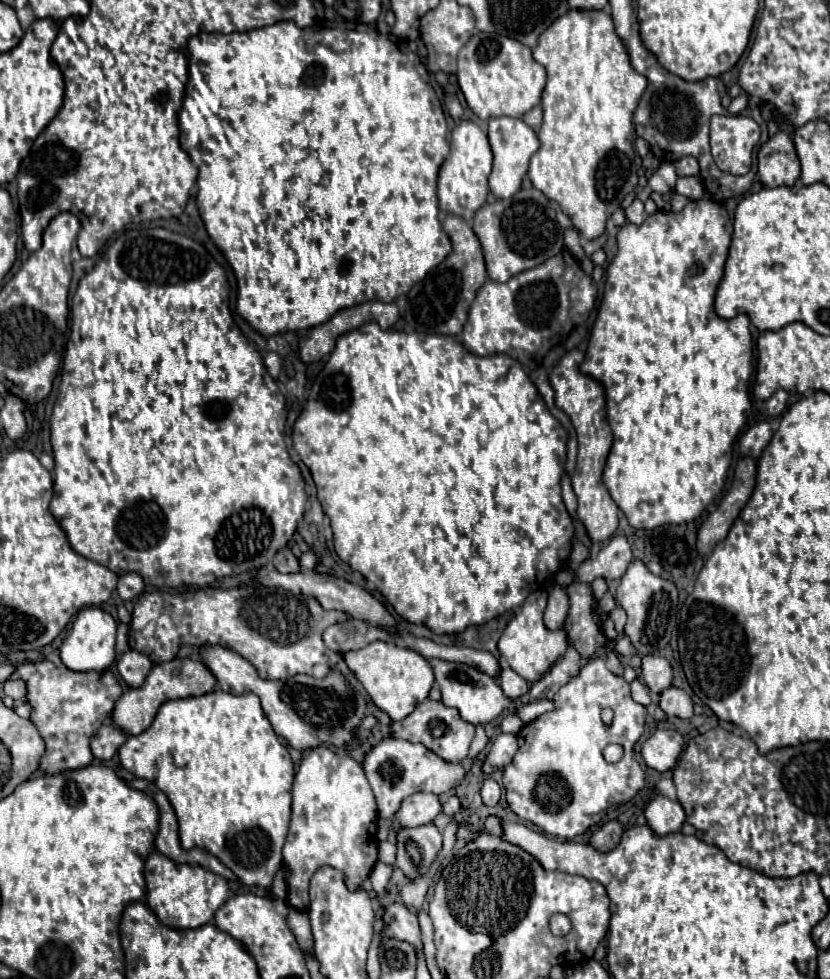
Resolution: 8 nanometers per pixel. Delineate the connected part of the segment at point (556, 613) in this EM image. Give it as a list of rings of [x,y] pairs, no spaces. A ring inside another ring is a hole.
[[[554,585],[548,595],[548,607],[544,611],[544,623],[548,629],[560,629],[566,621],[570,609],[570,599],[566,595],[566,585]]]

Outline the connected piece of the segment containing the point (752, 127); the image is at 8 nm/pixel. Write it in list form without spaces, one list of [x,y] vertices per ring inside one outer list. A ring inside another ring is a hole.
[[[714,115],[710,119],[710,147],[716,165],[732,175],[748,173],[760,127],[744,115]]]

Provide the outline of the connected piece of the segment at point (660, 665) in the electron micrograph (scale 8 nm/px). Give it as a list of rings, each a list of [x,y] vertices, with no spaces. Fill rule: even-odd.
[[[644,655],[642,677],[644,677],[644,683],[650,687],[650,691],[662,693],[666,687],[672,685],[672,667],[660,655]]]

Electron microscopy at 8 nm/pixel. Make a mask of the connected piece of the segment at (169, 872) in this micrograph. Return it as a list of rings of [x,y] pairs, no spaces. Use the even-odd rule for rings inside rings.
[[[154,851],[144,863],[146,901],[156,917],[172,929],[192,929],[212,921],[216,909],[228,899],[228,881],[200,865],[178,865],[166,855]]]

